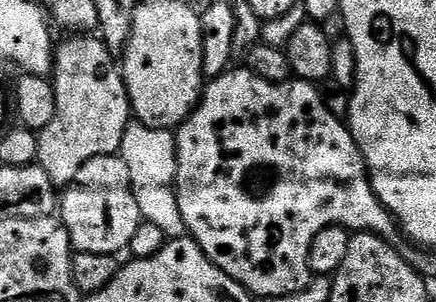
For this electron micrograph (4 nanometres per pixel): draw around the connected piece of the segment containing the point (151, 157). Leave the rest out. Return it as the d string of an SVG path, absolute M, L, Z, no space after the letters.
M131 123L125 128L123 135L123 143L119 150L119 156L124 159L129 168L131 175L131 187L135 195L135 203L139 203L139 211L144 220L155 223L155 227L159 227L159 231L163 231L166 238L176 239L186 236L185 224L183 223L183 215L179 211L179 203L177 202L177 191L175 182L177 179L177 138L168 129L156 129L155 127L147 127L140 123Z

